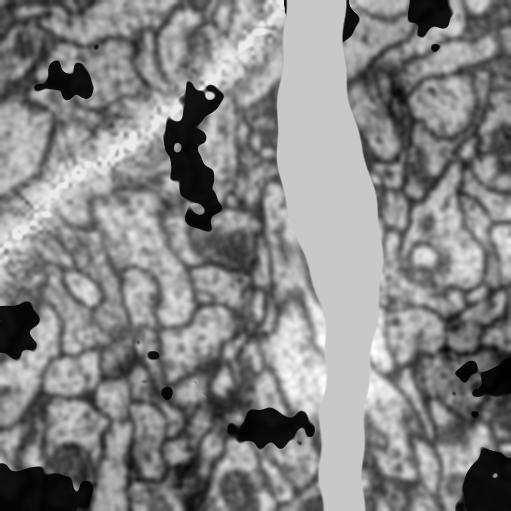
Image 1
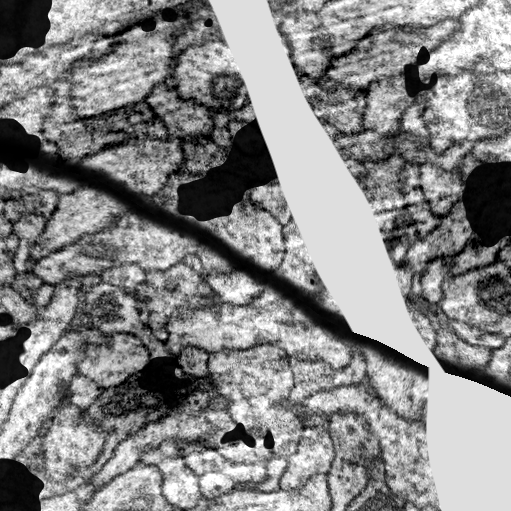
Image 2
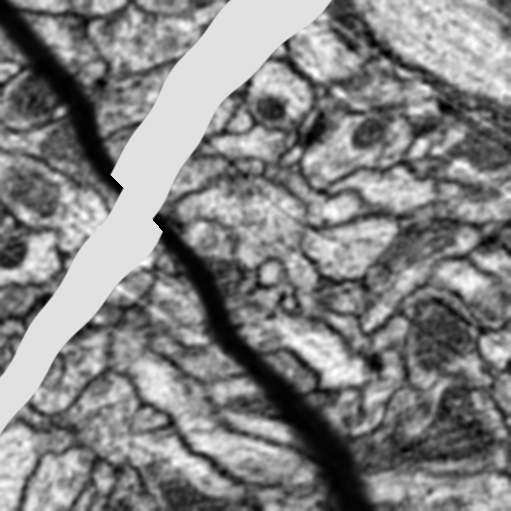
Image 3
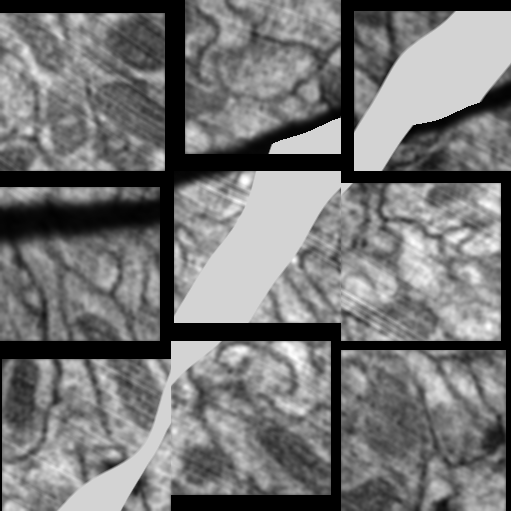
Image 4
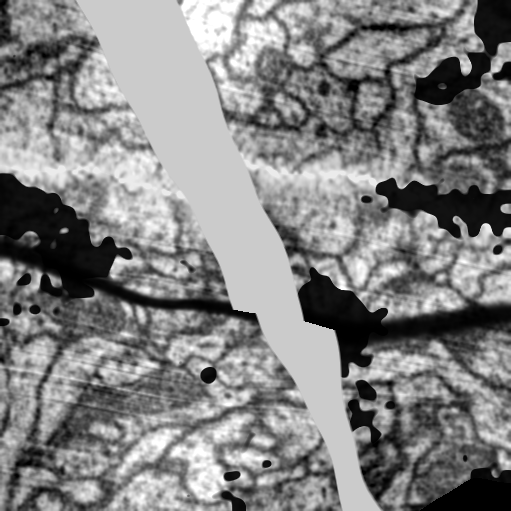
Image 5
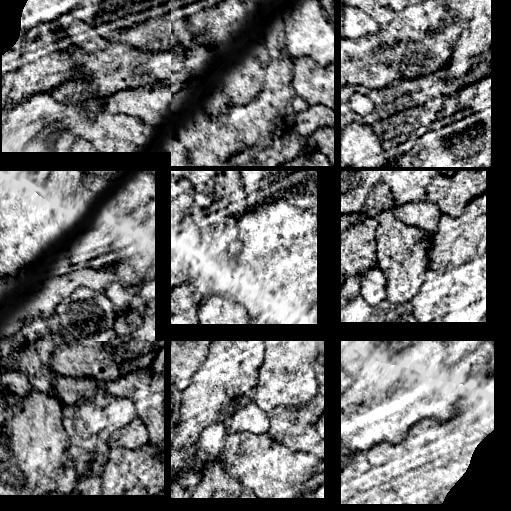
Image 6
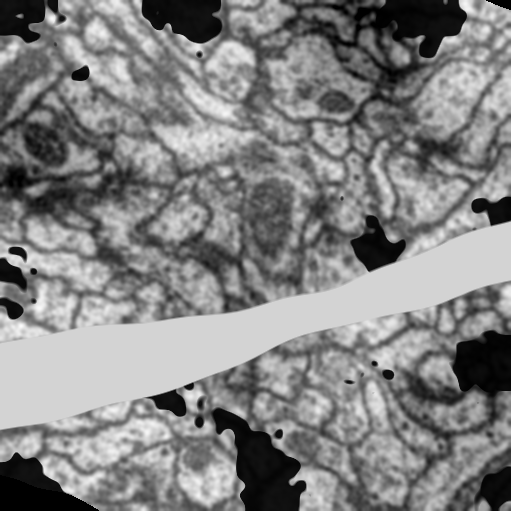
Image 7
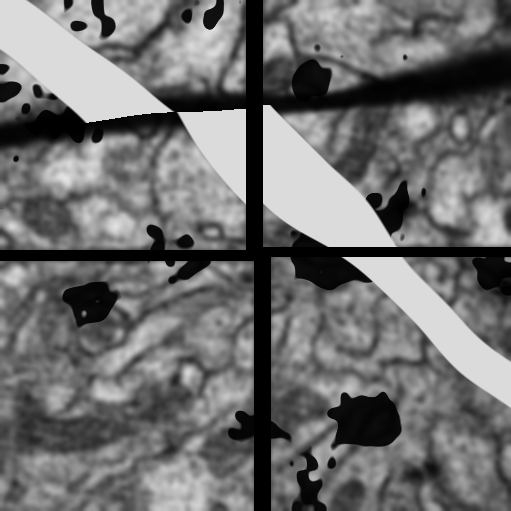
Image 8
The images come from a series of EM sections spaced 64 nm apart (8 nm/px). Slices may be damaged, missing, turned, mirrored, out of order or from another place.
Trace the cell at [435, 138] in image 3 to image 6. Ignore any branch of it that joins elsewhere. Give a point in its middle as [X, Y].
[250, 417]

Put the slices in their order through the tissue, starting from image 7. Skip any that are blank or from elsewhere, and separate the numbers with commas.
7, 1, 2, 5, 6, 8, 4, 3

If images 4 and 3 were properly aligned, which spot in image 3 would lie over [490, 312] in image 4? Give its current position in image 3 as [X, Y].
[504, 183]

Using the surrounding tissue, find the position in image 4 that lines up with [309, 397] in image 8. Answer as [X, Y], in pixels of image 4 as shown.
[99, 322]

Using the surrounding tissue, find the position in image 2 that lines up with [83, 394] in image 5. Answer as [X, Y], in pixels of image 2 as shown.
[61, 402]

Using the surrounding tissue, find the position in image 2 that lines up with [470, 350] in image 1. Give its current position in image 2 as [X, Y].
[330, 461]

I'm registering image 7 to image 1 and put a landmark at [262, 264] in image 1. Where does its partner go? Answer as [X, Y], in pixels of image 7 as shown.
[261, 170]

